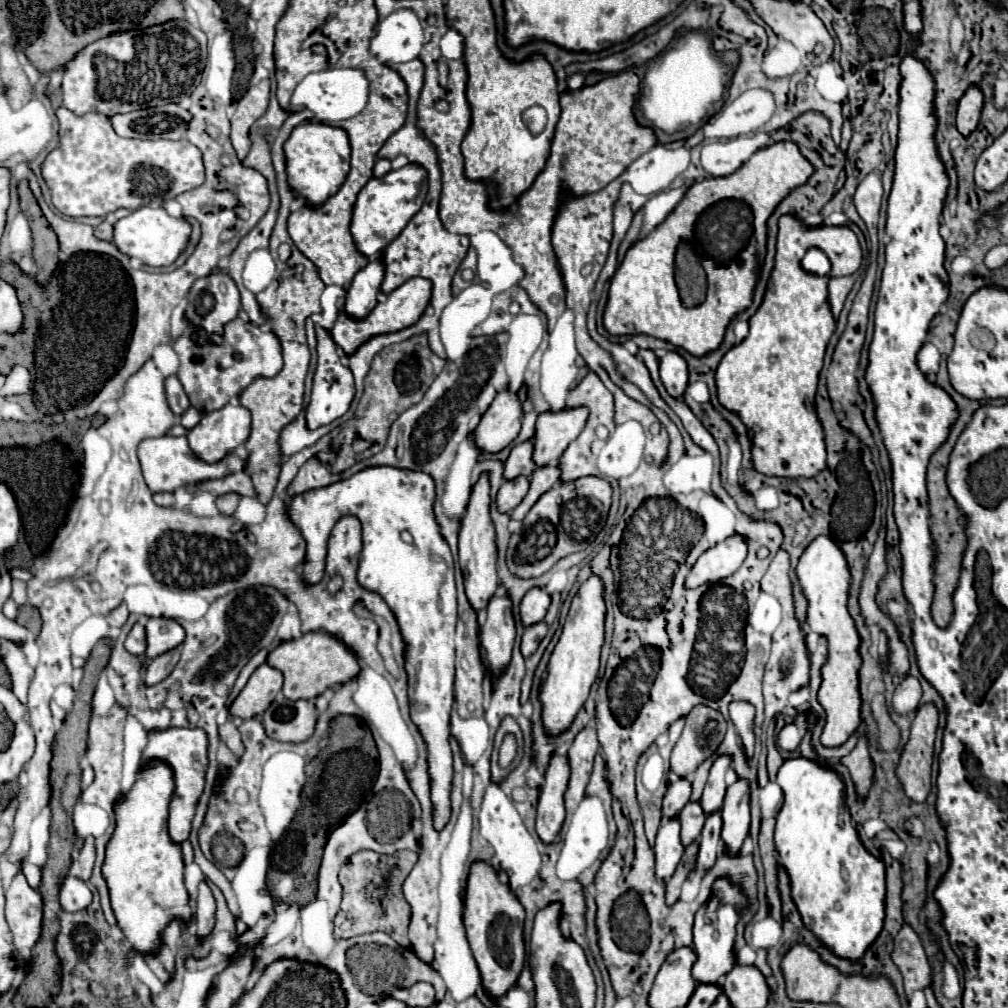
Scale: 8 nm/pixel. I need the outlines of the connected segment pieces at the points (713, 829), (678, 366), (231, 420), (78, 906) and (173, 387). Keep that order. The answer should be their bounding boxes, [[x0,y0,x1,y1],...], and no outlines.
[[696,813,722,869],[660,351,688,399],[188,403,250,461],[60,875,92,911],[164,375,190,415]]

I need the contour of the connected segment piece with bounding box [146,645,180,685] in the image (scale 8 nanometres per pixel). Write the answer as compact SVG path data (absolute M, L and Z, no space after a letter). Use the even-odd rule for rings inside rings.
M180 645L154 657L150 663L146 663L146 683L156 685L164 677L168 677L178 661L180 661Z

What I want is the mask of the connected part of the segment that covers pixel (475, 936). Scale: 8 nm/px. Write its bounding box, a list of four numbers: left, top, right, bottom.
[464,861,526,997]

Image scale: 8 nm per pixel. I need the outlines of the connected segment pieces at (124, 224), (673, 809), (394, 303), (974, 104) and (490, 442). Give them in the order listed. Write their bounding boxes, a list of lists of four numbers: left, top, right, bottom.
[[114,205,192,267],[662,777,692,817],[330,277,432,355],[956,85,984,135],[474,389,522,453]]

